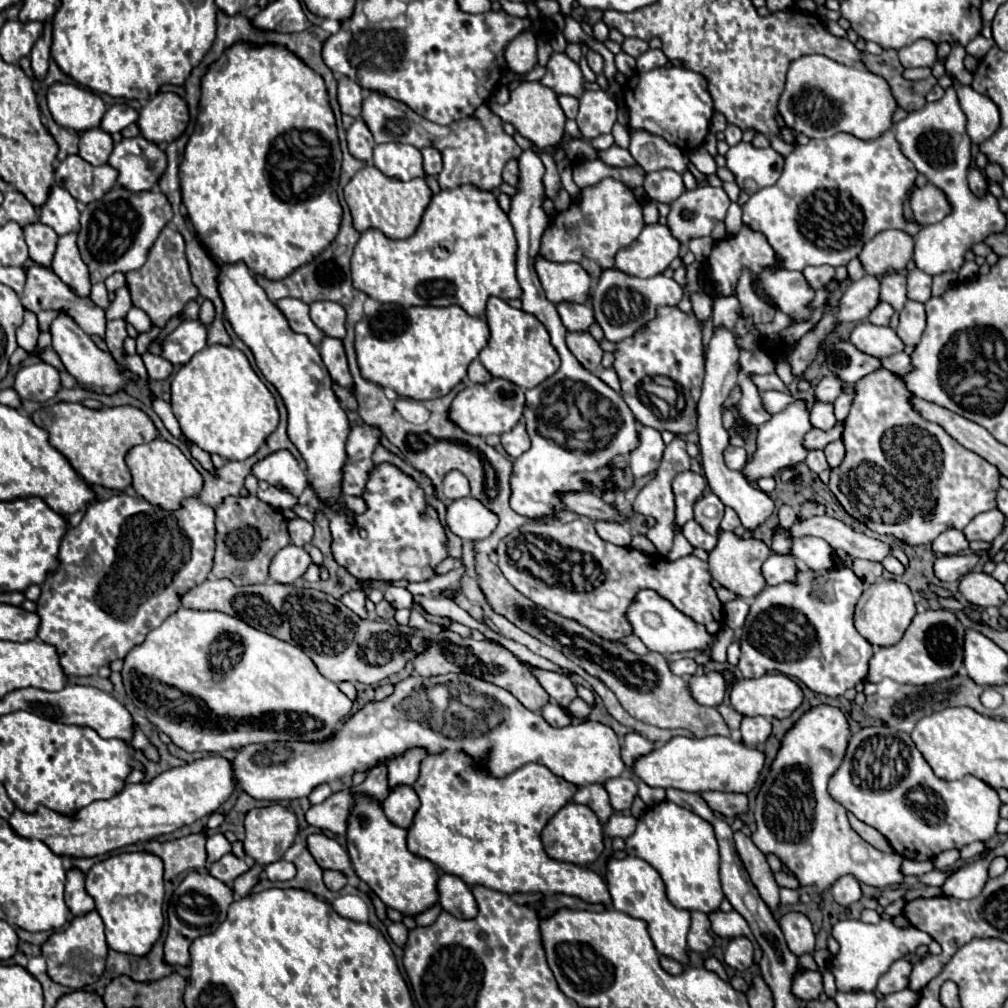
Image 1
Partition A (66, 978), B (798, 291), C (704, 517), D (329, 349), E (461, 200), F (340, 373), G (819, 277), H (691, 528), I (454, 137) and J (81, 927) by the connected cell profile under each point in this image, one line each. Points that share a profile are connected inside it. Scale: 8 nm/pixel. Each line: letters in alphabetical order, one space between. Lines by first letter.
A J
B
C
D F
E
G
H
I

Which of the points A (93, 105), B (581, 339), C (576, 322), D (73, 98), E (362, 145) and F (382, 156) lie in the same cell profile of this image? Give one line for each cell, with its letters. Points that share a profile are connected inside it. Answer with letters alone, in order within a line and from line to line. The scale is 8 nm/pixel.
A D
B
C
E
F

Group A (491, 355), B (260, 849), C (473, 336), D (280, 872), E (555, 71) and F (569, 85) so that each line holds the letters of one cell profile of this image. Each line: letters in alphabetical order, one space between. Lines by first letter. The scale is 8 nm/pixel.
A
B
C
D
E F

